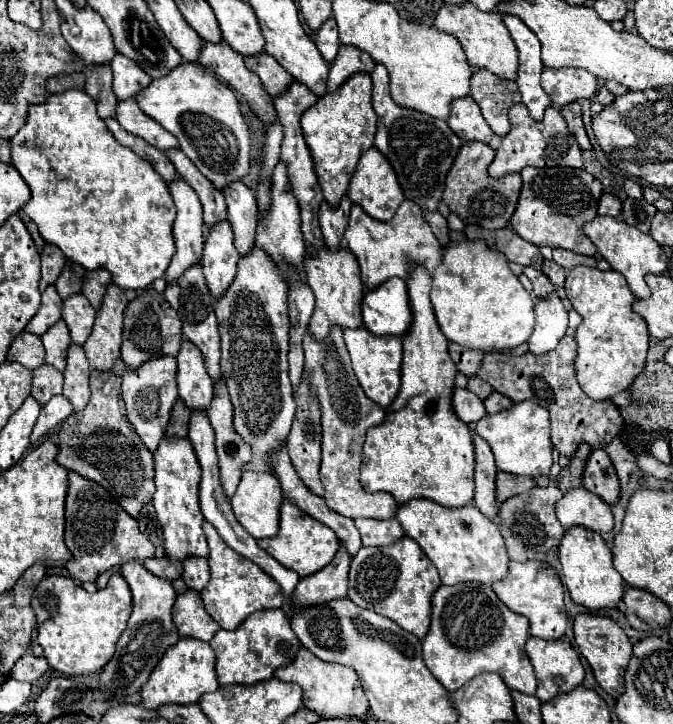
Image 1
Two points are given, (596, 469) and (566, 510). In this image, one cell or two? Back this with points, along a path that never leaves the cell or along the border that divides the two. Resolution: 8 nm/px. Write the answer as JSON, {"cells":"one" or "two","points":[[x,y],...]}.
{"cells":"two","points":[[582,486],[587,491],[591,491],[591,493],[601,497],[610,506]]}

